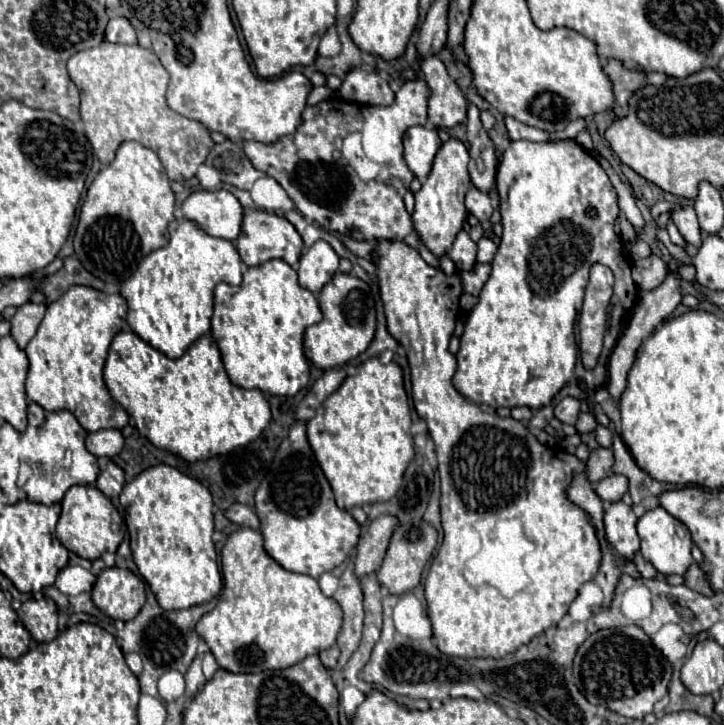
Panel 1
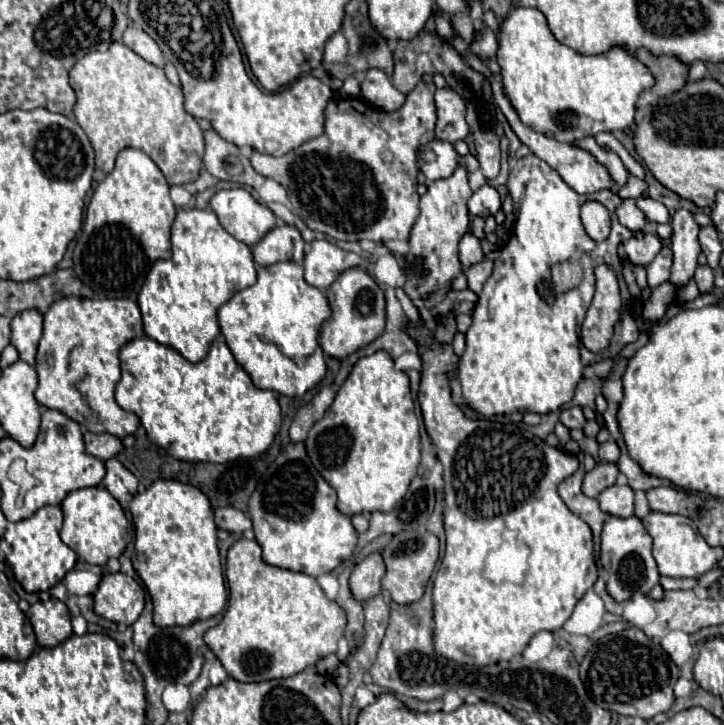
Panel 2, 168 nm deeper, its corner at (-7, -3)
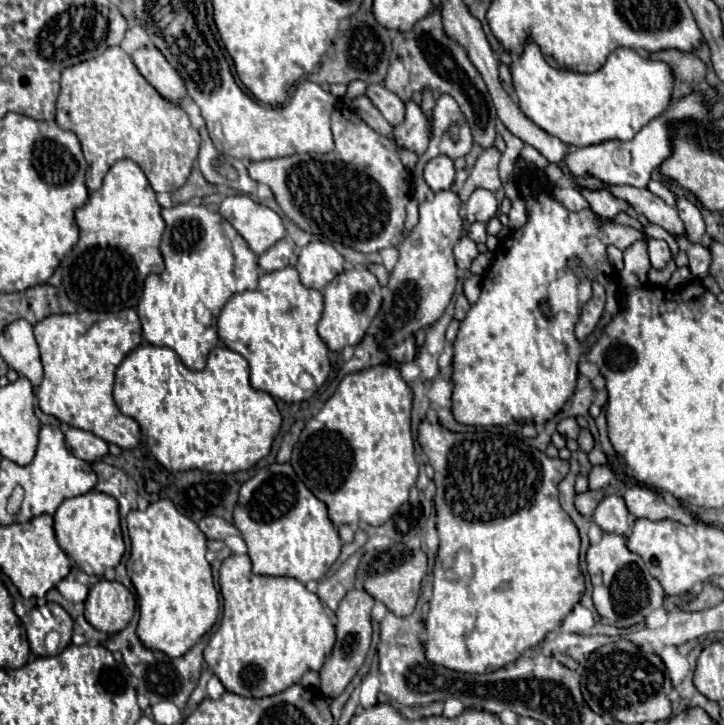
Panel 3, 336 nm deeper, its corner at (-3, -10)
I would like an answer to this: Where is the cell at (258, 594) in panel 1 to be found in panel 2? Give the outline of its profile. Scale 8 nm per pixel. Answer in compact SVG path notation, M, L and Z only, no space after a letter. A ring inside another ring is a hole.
M238 539L228 549L226 579L230 587L224 619L204 633L206 645L236 681L292 677L306 665L336 653L346 629L346 613L330 601L318 581L306 573L272 567L262 561L258 541Z

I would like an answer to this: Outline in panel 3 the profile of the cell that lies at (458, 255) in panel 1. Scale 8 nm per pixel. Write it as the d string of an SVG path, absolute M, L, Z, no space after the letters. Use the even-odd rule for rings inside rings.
M462 236L460 242L454 246L454 258L456 258L456 264L458 264L460 270L470 268L472 260L476 258L476 254L478 254L476 244L468 236Z

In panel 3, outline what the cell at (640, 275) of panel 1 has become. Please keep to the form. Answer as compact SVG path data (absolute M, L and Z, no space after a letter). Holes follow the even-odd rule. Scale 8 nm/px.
M646 240L648 244L648 258L650 258L650 264L656 268L656 270L662 270L666 266L666 262L672 258L672 252L668 248L668 244L664 240Z

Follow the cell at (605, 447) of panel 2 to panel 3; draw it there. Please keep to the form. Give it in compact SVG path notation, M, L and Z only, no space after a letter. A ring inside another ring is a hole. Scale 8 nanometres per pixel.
M594 466L592 472L590 472L590 476L588 476L588 488L590 490L606 488L612 478L614 478L614 472L612 472L610 466Z

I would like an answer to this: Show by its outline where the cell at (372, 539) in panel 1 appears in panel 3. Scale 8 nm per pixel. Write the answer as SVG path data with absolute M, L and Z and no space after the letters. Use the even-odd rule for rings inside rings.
M352 590L340 602L336 610L336 642L332 652L326 656L324 666L320 668L320 690L324 696L328 698L340 696L348 686L348 682L356 676L356 672L364 664L372 642L372 624L370 624L372 606L374 606L374 598L366 590Z

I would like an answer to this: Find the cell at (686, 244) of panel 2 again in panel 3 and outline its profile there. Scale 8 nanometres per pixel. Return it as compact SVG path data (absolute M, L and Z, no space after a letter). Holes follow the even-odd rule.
M686 196L678 198L678 214L686 226L686 236L688 240L692 242L700 242L704 238L704 220L702 220L702 214L700 214L700 208L688 200Z

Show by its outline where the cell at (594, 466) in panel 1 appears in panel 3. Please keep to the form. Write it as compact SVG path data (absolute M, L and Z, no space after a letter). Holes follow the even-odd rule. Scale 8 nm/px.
M588 490L588 492L584 492L584 494L578 494L576 496L576 510L584 516L584 518L592 518L592 514L594 514L594 510L596 510L596 506L598 506L598 502L604 498L604 494L606 494L606 490Z

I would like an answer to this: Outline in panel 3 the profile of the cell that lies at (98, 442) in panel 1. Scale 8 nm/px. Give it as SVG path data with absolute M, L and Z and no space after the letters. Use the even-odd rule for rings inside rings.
M70 426L66 430L64 438L66 438L66 446L70 448L70 452L74 456L78 456L80 460L92 462L92 460L98 460L98 458L108 454L108 444L102 438L98 438L92 432L88 432L88 430Z

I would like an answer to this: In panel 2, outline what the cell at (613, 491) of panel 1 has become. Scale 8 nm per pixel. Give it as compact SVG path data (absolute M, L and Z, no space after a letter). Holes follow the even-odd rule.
M612 485L598 497L600 509L610 515L630 517L634 515L634 491L628 485Z

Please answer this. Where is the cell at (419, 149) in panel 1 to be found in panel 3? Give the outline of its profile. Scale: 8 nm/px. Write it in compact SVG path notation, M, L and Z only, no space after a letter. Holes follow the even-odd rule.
M436 156L424 168L424 180L434 192L450 190L454 184L454 176L456 176L454 162L448 156Z

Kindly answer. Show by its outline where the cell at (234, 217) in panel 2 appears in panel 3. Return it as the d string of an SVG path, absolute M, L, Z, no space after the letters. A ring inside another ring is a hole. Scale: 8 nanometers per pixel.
M244 194L228 196L220 204L218 212L226 216L226 220L230 220L230 224L242 234L242 238L256 254L268 250L286 234L282 218L274 210L260 202L254 202Z

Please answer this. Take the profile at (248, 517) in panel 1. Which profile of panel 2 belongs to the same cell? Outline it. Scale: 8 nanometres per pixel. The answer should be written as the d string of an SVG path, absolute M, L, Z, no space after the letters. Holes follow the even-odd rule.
M220 507L214 511L214 521L220 529L232 531L232 533L244 533L252 529L252 521L246 513L242 513L236 507Z

